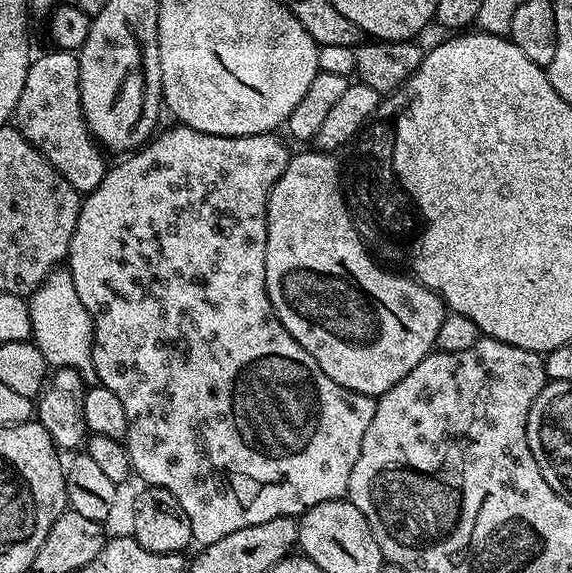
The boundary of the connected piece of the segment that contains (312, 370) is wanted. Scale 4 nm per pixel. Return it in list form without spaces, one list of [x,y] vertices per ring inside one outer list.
[[[173,126],[167,132],[155,135],[153,139],[142,145],[133,154],[127,155],[120,164],[107,169],[107,172],[96,186],[96,190],[85,193],[82,209],[76,218],[76,230],[72,234],[70,243],[70,255],[68,257],[68,270],[72,274],[72,282],[76,286],[76,294],[80,294],[80,302],[88,310],[88,314],[94,323],[94,345],[92,346],[92,362],[98,375],[98,384],[103,388],[112,390],[120,402],[124,402],[124,414],[128,414],[128,430],[126,431],[126,453],[130,456],[130,466],[135,477],[139,476],[143,485],[152,488],[163,488],[184,506],[184,514],[188,514],[188,526],[192,526],[192,541],[195,545],[205,546],[212,542],[220,542],[220,538],[228,538],[228,534],[236,534],[236,530],[244,530],[248,526],[260,526],[260,522],[272,522],[272,518],[281,516],[301,517],[303,512],[320,502],[343,499],[348,493],[348,482],[352,478],[352,466],[356,466],[356,458],[360,458],[360,445],[364,442],[364,434],[372,423],[372,414],[376,414],[377,399],[373,396],[356,394],[328,378],[320,366],[316,366],[316,358],[304,350],[290,337],[288,330],[276,318],[272,302],[268,298],[266,289],[266,275],[264,274],[264,254],[266,253],[266,207],[272,186],[284,174],[284,166],[288,166],[291,153],[277,140],[274,134],[252,134],[251,136],[217,136],[216,134],[204,134],[200,130],[192,130],[185,126]]]

